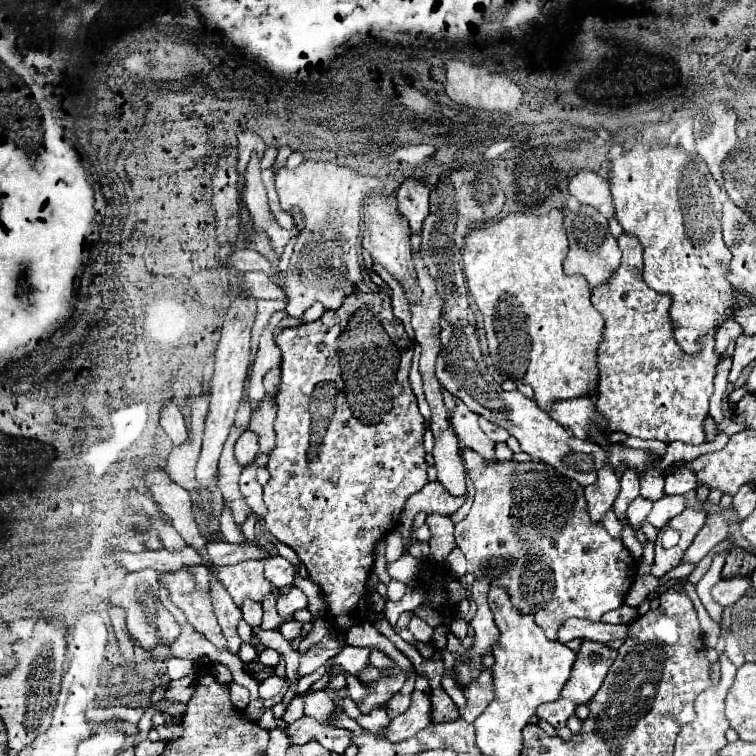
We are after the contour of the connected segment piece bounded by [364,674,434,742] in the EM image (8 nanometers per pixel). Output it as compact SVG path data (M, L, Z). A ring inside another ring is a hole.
M418 674L416 690L412 694L412 706L408 708L408 712L392 718L392 722L386 726L384 732L364 730L364 736L388 740L388 742L402 742L402 740L414 736L416 732L428 728L430 724L434 724L434 720L432 720L432 688L430 688L428 678L424 674Z

